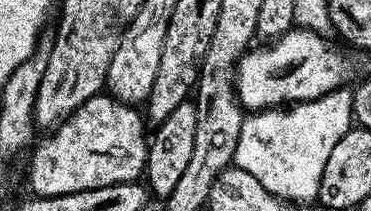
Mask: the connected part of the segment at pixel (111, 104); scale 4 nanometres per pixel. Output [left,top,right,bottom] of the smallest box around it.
[34,94,148,195]

